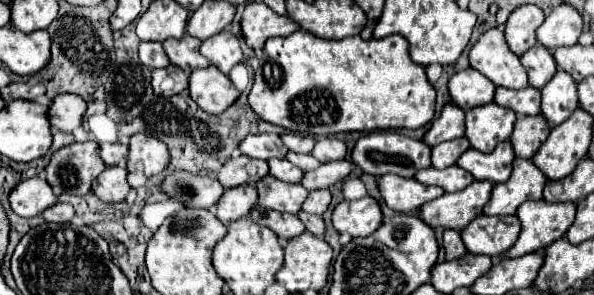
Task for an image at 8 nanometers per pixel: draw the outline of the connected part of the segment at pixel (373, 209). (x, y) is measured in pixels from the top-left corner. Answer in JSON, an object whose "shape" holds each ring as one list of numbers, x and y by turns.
{"shape":[[363,197,357,201,341,201,331,215,331,223,339,233,349,233,351,237,369,237,381,225,381,207,373,197]]}

